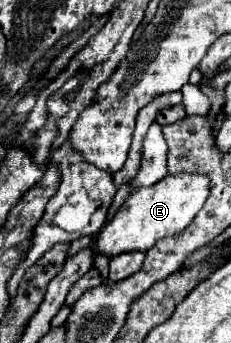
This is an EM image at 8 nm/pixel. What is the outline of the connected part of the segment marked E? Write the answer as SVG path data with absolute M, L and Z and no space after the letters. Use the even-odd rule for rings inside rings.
M200 173L166 175L152 187L134 191L126 203L116 211L114 219L100 231L96 251L114 257L128 251L148 251L158 239L170 237L186 229L210 195L210 179ZM186 201L186 203L184 203Z

